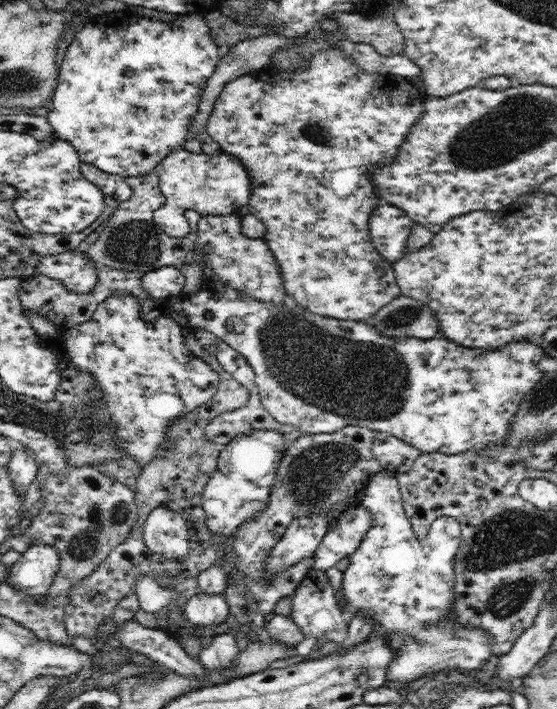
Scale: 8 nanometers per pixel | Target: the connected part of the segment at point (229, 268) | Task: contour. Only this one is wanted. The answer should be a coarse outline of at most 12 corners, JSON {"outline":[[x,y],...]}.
{"outline":[[240,214],[201,215],[204,278],[290,302],[275,256]]}

